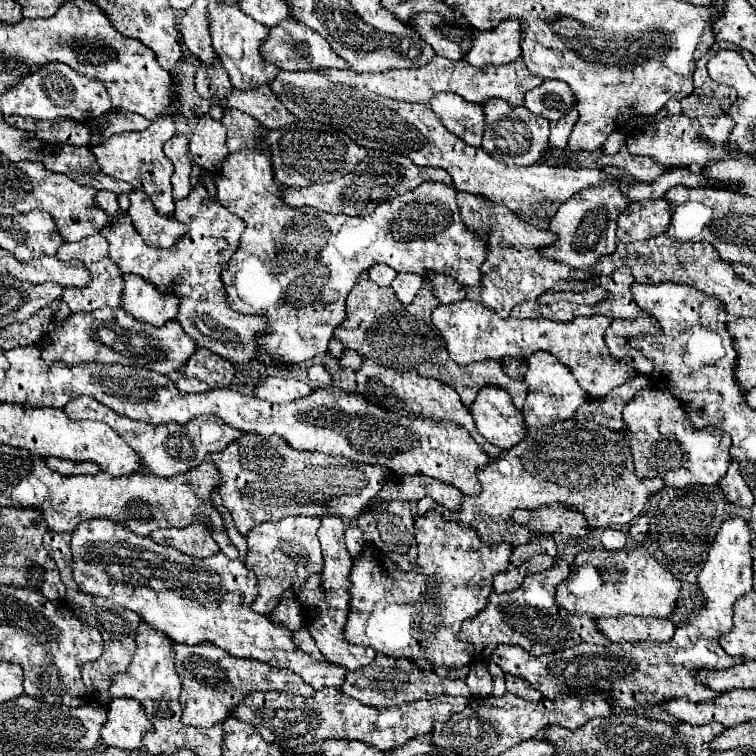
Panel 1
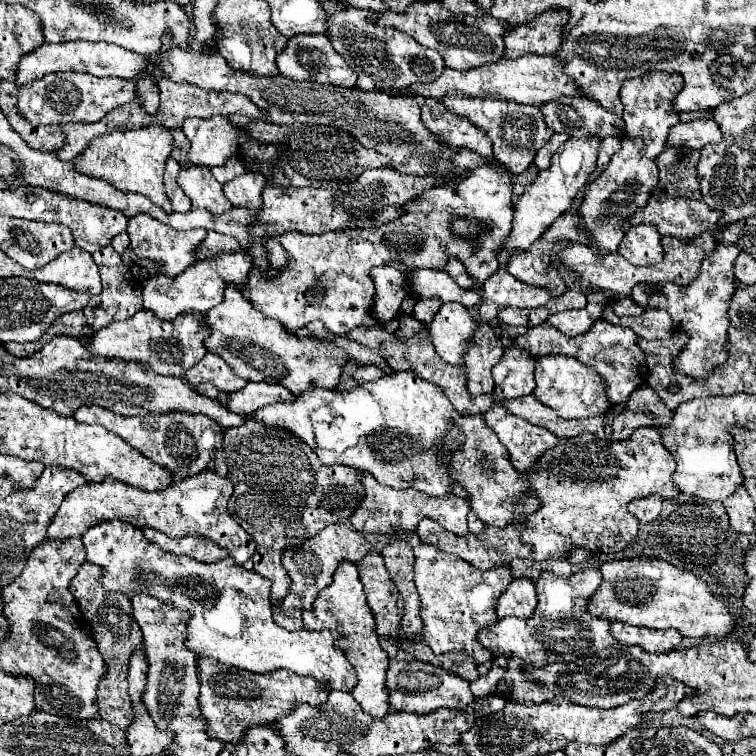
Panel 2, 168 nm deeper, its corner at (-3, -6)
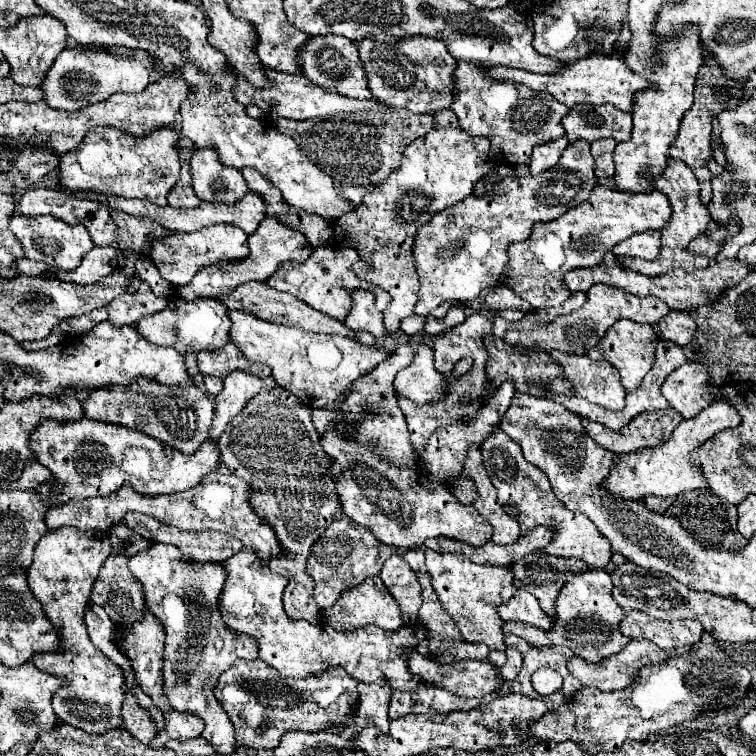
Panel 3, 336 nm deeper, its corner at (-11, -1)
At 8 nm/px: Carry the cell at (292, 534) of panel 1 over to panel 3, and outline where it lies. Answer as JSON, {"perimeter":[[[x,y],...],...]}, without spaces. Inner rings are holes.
{"perimeter":[[[348,518],[334,520],[326,532],[318,538],[318,542],[312,546],[312,552],[306,562],[306,572],[314,578],[314,600],[316,604],[326,610],[330,608],[342,590],[360,584],[368,576],[378,576],[384,560],[392,556],[396,548],[388,548],[386,544],[380,544],[376,536],[364,528],[354,524]]]}

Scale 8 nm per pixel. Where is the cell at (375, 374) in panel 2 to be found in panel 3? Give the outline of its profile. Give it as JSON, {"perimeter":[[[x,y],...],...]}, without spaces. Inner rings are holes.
{"perimeter":[[[396,332],[396,336],[398,338],[396,338],[396,346],[392,350],[392,356],[388,356],[388,360],[384,360],[384,364],[378,364],[368,376],[360,376],[360,380],[356,380],[356,384],[352,384],[352,392],[348,394],[348,398],[340,404],[340,408],[344,412],[354,414],[354,416],[348,416],[350,422],[360,412],[374,412],[374,416],[368,416],[368,418],[360,420],[358,430],[354,432],[352,438],[340,438],[338,432],[334,432],[334,430],[330,430],[322,438],[324,450],[334,460],[330,472],[338,482],[336,490],[338,490],[342,508],[348,514],[348,518],[352,518],[360,526],[370,528],[372,534],[380,542],[390,544],[390,546],[418,548],[428,538],[436,538],[436,536],[448,536],[448,538],[464,540],[470,546],[482,546],[484,542],[490,540],[490,534],[492,534],[492,528],[488,526],[488,522],[472,506],[460,504],[460,500],[456,500],[456,496],[452,496],[452,492],[446,484],[432,483],[420,472],[418,456],[412,448],[408,428],[406,428],[406,420],[404,420],[404,414],[398,408],[396,392],[392,388],[392,382],[394,382],[394,376],[398,374],[398,370],[412,364],[414,344],[412,344],[412,336],[408,336],[406,332]]]}

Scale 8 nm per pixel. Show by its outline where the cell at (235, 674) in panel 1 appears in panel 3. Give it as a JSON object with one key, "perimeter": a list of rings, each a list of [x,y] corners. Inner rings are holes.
{"perimeter":[[[238,660],[220,678],[214,696],[230,716],[238,746],[274,748],[288,730],[318,732],[330,724],[342,724],[350,708],[358,704],[356,680],[342,668],[328,668],[320,676],[284,678],[262,660]]]}

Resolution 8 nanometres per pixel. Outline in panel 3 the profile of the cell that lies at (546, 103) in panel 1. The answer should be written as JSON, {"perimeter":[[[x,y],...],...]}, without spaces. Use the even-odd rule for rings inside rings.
{"perimeter":[[[582,104],[570,108],[562,124],[570,142],[580,138],[588,142],[600,138],[614,138],[616,142],[622,142],[630,140],[632,136],[632,116],[628,112],[612,108],[612,104]]]}

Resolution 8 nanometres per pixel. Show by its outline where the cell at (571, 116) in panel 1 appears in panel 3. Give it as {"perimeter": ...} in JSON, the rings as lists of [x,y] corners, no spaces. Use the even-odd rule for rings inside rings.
{"perimeter":[[[566,136],[558,138],[558,140],[552,140],[552,142],[546,142],[542,146],[536,146],[534,152],[532,152],[532,160],[530,160],[530,174],[540,174],[552,166],[558,164],[560,156],[562,156],[562,150],[570,144],[570,140]]]}

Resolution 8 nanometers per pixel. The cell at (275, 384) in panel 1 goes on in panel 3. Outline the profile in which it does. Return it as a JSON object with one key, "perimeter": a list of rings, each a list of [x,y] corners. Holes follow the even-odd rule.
{"perimeter":[[[232,372],[224,378],[224,390],[214,398],[216,400],[216,412],[214,412],[214,422],[210,428],[210,436],[218,438],[226,424],[242,412],[244,404],[248,404],[248,400],[252,396],[256,396],[260,390],[268,390],[268,388],[276,388],[278,384],[268,376],[268,378],[256,378],[250,376],[246,372]]]}

